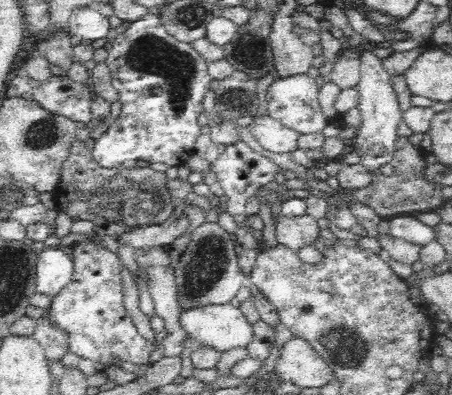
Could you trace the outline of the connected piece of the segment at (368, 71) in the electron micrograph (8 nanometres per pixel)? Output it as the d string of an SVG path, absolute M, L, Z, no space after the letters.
M371 51L357 54L360 60L360 75L357 88L360 92L360 115L362 123L358 126L355 136L350 139L353 151L360 157L362 165L370 171L390 163L396 151L395 145L399 135L398 125L403 121L403 113L399 108L397 93L392 89L391 75L383 66L383 59Z

